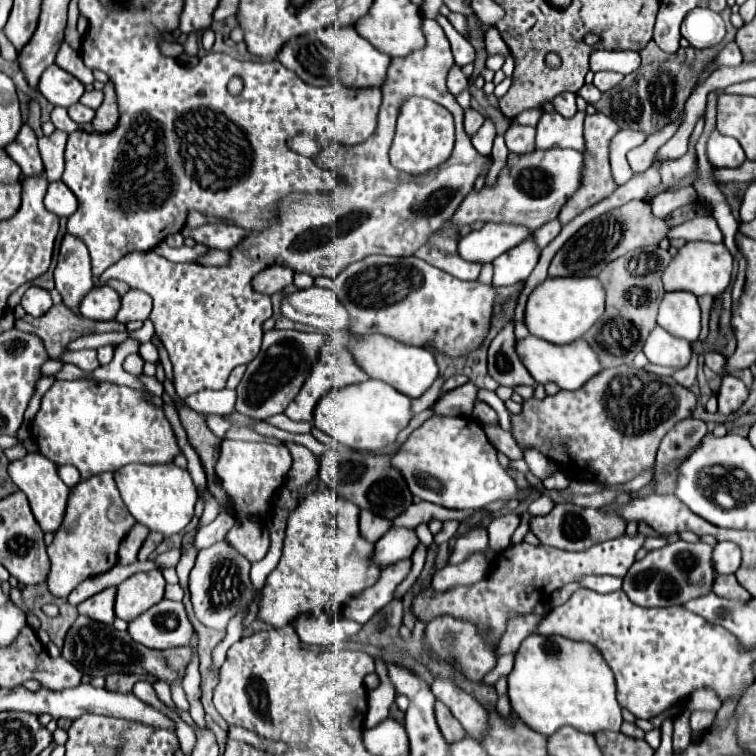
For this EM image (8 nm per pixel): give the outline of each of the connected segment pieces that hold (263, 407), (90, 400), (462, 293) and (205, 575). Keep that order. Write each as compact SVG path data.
M272 329L264 333L264 343L256 359L248 363L248 369L236 387L238 403L236 411L252 417L252 419L268 419L276 413L284 413L284 409L294 401L298 391L308 379L314 363L320 357L320 351L326 345L324 333L304 333L294 329Z
M88 379L54 381L42 397L30 431L44 457L60 465L74 465L82 479L104 471L118 471L130 463L172 463L182 453L164 411L146 401L142 391Z
M370 255L348 265L332 281L338 301L350 313L350 331L358 335L380 333L408 345L430 345L450 357L462 357L476 349L490 329L494 287L458 281L418 257Z
M226 539L198 553L196 563L190 571L188 583L190 583L194 613L202 625L212 629L226 629L228 621L236 613L246 611L252 605L254 585L250 583L250 567L252 563L244 555L240 555L236 549L232 549L232 545L226 543Z

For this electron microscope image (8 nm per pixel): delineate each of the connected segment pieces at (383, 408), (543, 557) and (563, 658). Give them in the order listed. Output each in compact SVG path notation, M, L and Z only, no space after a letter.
M368 379L364 383L328 391L314 409L314 425L328 433L338 443L358 449L358 451L376 451L388 447L396 441L398 433L408 427L412 419L412 399L398 393L394 387L384 381Z
M640 531L636 535L622 535L604 543L598 543L590 547L588 551L582 553L572 553L572 551L562 551L546 545L530 545L530 543L518 543L510 545L502 553L498 553L492 571L486 581L468 585L468 587L456 587L450 589L442 595L434 595L430 589L424 589L416 601L414 601L414 613L422 621L426 615L434 619L440 613L450 613L454 617L468 619L476 623L494 643L504 633L506 619L510 613L530 613L538 601L544 601L552 595L552 591L560 589L562 585L576 581L582 575L614 575L614 577L624 577L628 569L634 563L634 555L638 549L642 549L646 541L646 535Z
M530 635L522 641L516 651L514 669L508 675L508 697L510 705L534 731L542 735L552 735L564 725L572 725L582 733L598 733L598 731L620 731L622 727L622 707L616 701L616 679L602 653L584 641L574 641L562 635Z

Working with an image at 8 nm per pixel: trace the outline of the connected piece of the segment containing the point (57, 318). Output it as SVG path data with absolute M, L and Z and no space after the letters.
M64 303L52 305L50 311L46 311L44 315L40 315L36 319L32 319L28 315L22 319L16 319L14 327L20 331L38 335L46 343L46 349L50 351L50 357L54 357L54 359L64 355L68 351L68 343L78 339L80 335L126 329L118 321L88 321L84 317L78 317Z

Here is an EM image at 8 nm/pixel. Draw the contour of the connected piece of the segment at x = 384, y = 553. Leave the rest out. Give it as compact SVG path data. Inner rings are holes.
M388 529L374 545L372 565L384 569L402 559L410 559L418 545L418 537L412 529Z

